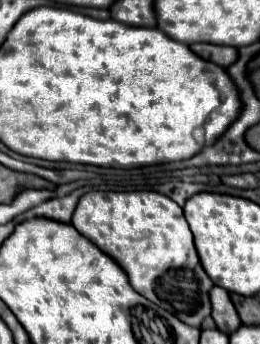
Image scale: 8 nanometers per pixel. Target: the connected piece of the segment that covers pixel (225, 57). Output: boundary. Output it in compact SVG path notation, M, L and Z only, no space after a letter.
M194 43L194 45L190 45L190 49L196 55L200 55L202 59L218 63L224 69L230 67L230 63L234 63L236 57L238 57L238 51L234 47L222 47L222 45L210 45L210 43Z

